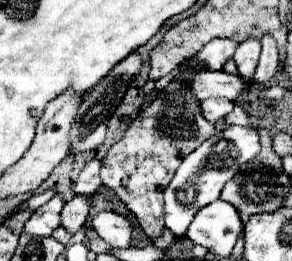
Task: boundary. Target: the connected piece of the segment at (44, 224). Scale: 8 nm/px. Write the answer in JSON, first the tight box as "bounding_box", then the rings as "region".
{"bounding_box":[23,195,63,237],"region":[[[55,195],[49,203],[33,211],[29,221],[23,225],[23,235],[33,235],[33,237],[49,237],[59,225],[59,213],[63,209],[63,199]]]}

